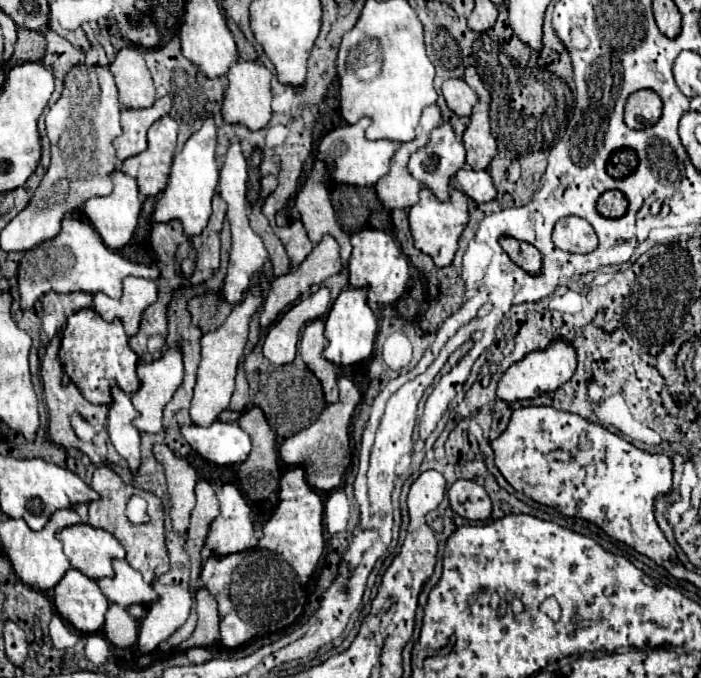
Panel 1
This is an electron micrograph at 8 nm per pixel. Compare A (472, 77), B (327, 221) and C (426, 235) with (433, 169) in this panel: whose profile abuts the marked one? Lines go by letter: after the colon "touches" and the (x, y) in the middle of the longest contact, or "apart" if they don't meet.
A: touches (465, 151)
B: apart
C: touches (437, 197)

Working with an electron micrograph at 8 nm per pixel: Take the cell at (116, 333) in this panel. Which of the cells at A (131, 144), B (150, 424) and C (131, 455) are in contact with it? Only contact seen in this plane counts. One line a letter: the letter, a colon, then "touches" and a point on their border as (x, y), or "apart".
A: apart
B: touches (138, 378)
C: touches (120, 388)

